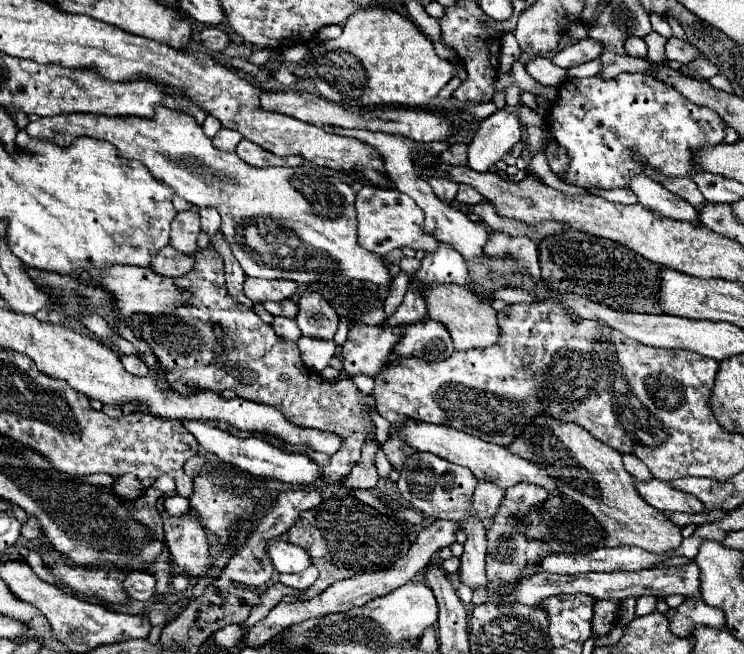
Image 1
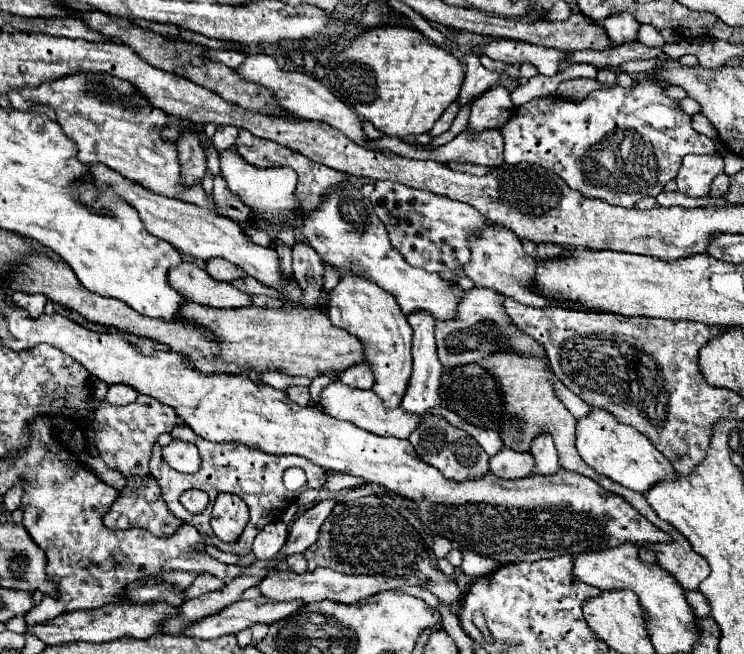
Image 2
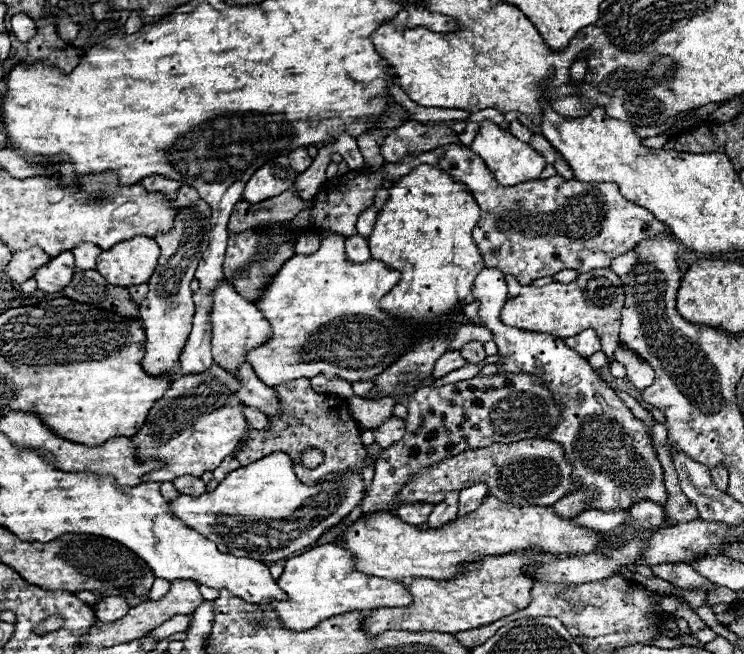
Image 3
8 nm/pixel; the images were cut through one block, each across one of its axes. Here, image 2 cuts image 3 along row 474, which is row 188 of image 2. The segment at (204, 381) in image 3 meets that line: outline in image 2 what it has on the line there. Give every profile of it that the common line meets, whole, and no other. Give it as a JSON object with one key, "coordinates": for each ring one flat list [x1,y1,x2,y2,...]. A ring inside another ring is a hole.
{"coordinates":[[76,74,62,80,44,82,38,88,24,88,20,94,28,100,54,108,64,134,78,146,80,162,104,164,156,194,214,210,212,196,206,196,200,184,194,188,180,188,176,146,160,138,160,128,164,128,170,118,168,114,150,106,148,100,142,98,128,82,106,74]]}

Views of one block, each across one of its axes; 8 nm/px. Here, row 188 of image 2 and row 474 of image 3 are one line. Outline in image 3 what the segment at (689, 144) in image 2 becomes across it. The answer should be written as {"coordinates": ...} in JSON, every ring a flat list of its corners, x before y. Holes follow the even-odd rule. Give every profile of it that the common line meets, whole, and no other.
{"coordinates":[[484,268,472,286,472,300,478,302,478,318,482,320,482,326,488,328,494,334,494,342,498,346,498,354,504,358,500,362,500,372,528,372,534,376,540,376,552,388,556,400,560,406,564,406,564,414,560,418,558,428,552,430,552,434,546,436,546,440,564,444,568,462,572,462,576,478,580,478,582,488,580,490,598,490,600,496,596,502,590,504,590,508,598,510,616,510,616,508,630,508,640,500,652,500,658,504,666,504,668,494,664,488,664,472,656,458,654,448,650,446,650,436,646,434,644,424,632,416,632,412,622,404,622,400,598,378,594,368,576,356,560,338,552,338,548,334,522,334,522,330,504,326,500,322,500,310,506,304,508,286,504,282,504,274,498,268]]}

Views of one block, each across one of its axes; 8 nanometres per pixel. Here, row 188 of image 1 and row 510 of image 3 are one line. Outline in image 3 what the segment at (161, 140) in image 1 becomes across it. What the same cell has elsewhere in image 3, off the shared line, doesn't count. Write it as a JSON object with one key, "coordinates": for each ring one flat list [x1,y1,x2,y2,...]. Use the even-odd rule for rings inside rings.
{"coordinates":[[274,452,264,460,258,460,254,464,248,464,230,472,214,492,204,492,198,498,182,494,174,502,170,502,170,506,176,518,180,518,196,532,208,536,208,540,216,544,224,544,230,554,252,558,262,564,274,564,278,560,288,560,294,552,304,552,306,548,316,544,316,540,324,532,338,526,360,504,364,492,366,492,366,484,356,470,336,472,328,480,318,482,316,486,306,486,292,472,292,462,288,454]]}

